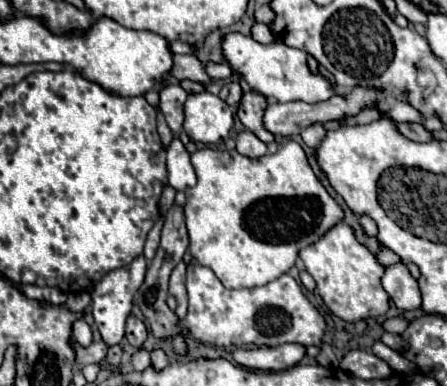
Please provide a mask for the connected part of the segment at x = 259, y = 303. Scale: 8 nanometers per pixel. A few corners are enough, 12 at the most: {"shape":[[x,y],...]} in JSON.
{"shape":[[187,265],[183,327],[229,347],[321,345],[325,319],[281,275],[227,289]]}

